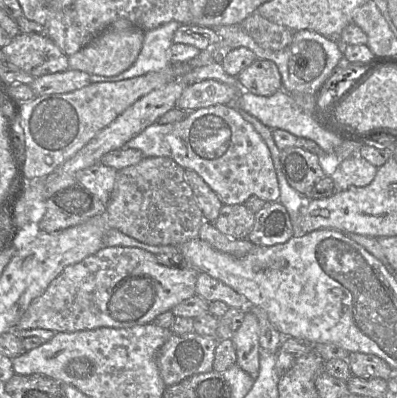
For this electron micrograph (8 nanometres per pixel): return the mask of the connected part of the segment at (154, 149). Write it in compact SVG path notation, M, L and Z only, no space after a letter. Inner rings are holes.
M152 124L129 140L122 148L140 150L147 157L171 157L171 148L165 136L174 129L174 124Z

